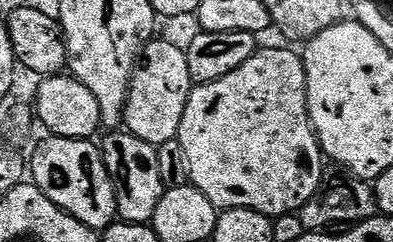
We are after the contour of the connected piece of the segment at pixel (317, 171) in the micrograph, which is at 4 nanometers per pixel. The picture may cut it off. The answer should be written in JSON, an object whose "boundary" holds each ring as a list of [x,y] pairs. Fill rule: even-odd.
{"boundary":[[[261,48],[238,71],[230,71],[230,75],[222,75],[222,79],[214,79],[205,85],[196,85],[193,88],[190,99],[186,103],[186,111],[182,115],[180,124],[179,141],[182,147],[186,147],[186,155],[190,158],[191,184],[196,186],[210,203],[214,203],[217,210],[226,209],[253,209],[262,215],[273,219],[286,216],[288,213],[296,213],[313,195],[319,191],[320,186],[326,180],[324,165],[326,158],[323,149],[320,148],[320,140],[316,138],[316,129],[312,126],[311,115],[308,113],[308,79],[307,69],[304,66],[303,56],[292,49],[264,49]]]}

